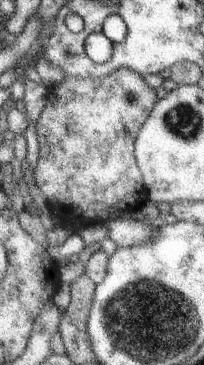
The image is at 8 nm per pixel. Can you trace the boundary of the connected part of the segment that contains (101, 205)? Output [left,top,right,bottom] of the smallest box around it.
[32,67,159,230]

